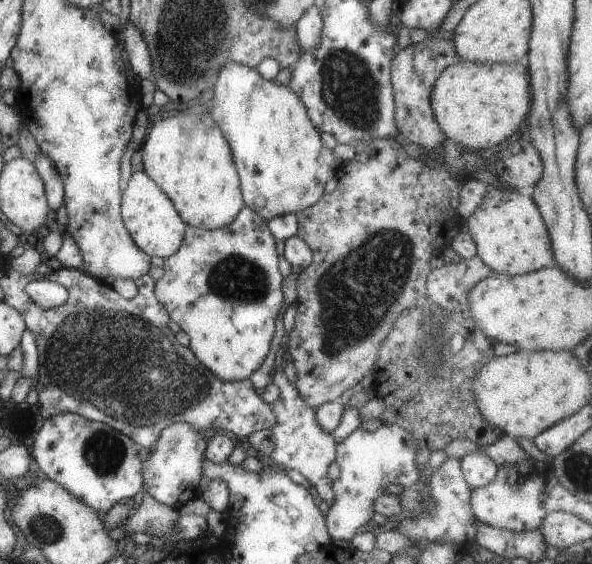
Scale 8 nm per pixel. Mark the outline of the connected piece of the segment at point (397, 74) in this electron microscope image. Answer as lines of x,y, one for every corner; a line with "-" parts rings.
430,36
430,38
428,37
417,44
408,44
393,57
390,63
390,86
392,86
393,102
395,103
393,120
402,140
408,143
415,143
424,150
440,150
446,137
434,119
429,106
429,95
436,78
442,73
442,70
458,61
460,61
460,57
455,52
452,41
438,39
434,36

